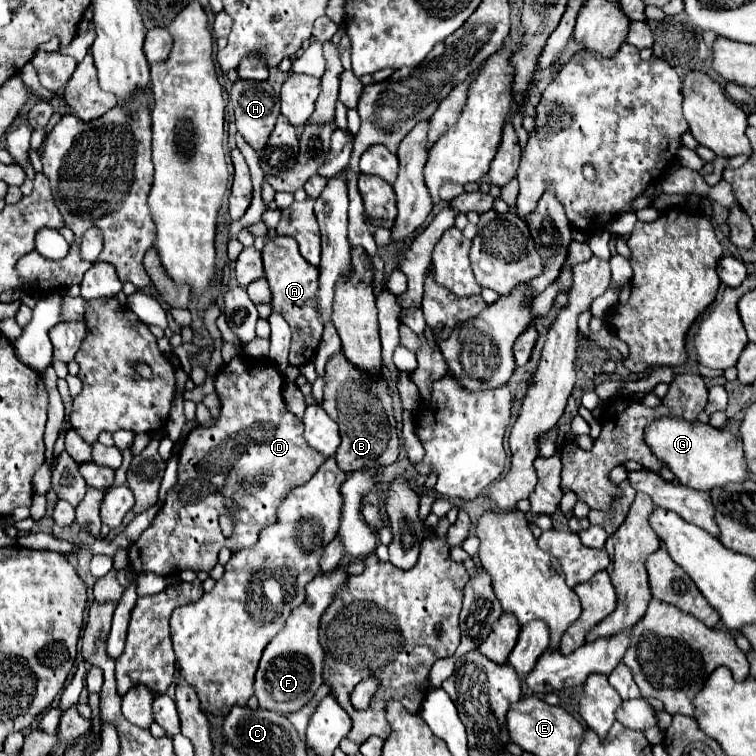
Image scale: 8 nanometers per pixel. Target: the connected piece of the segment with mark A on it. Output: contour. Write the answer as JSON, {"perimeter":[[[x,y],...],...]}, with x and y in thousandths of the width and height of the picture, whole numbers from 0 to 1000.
{"perimeter":[[[364,313],[348,327],[348,351],[351,351],[351,366],[356,372],[361,398],[358,403],[377,419],[388,438],[385,448],[385,464],[382,464],[382,483],[398,485],[401,480],[414,478],[419,456],[425,451],[427,427],[417,411],[417,380],[419,380],[419,353],[409,351],[396,329],[393,319],[385,313]]]}

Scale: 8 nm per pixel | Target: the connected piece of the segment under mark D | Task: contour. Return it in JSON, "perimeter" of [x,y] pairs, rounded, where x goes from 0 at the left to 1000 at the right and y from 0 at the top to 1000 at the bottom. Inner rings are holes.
{"perimeter":[[[311,472],[303,483],[298,483],[287,499],[284,499],[284,515],[287,515],[287,522],[290,522],[290,530],[292,530],[292,549],[287,554],[287,560],[282,565],[261,565],[255,567],[250,575],[247,575],[247,583],[239,594],[239,602],[237,602],[237,631],[234,631],[234,639],[224,647],[221,652],[221,663],[218,668],[213,671],[213,676],[208,679],[208,684],[202,687],[202,692],[187,705],[187,710],[181,716],[176,716],[171,721],[171,750],[176,758],[192,758],[192,755],[200,755],[200,758],[208,758],[208,761],[234,761],[239,755],[279,755],[284,747],[287,747],[287,731],[292,724],[303,724],[306,729],[316,729],[316,726],[327,726],[327,724],[335,724],[340,710],[343,710],[343,702],[358,692],[366,689],[366,673],[369,668],[374,665],[374,660],[382,655],[382,649],[388,649],[390,644],[396,642],[403,642],[414,626],[422,620],[422,615],[430,610],[430,604],[419,597],[414,597],[406,583],[401,581],[401,560],[385,549],[380,541],[377,541],[377,533],[374,533],[374,522],[372,522],[372,515],[374,515],[374,496],[369,493],[366,485],[361,485],[358,478],[353,475],[332,475],[332,472]],[[298,657],[306,657],[313,663],[316,668],[316,679],[313,679],[313,702],[308,705],[308,710],[295,710],[292,700],[290,700],[290,689],[287,684],[295,679],[295,660]]]}

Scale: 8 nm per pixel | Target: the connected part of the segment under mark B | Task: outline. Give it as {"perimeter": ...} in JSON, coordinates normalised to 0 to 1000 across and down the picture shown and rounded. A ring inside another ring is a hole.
{"perimeter":[[[446,467],[433,478],[427,538],[446,560],[451,560],[448,565],[451,589],[443,599],[443,607],[454,623],[470,623],[475,618],[499,620],[525,607],[528,581],[525,581],[525,565],[522,565],[517,525],[515,525],[509,501],[504,504],[496,504],[491,499],[485,501],[485,496],[470,488],[456,475],[454,467]],[[448,546],[454,549],[459,546],[459,557],[456,552],[448,552]]]}

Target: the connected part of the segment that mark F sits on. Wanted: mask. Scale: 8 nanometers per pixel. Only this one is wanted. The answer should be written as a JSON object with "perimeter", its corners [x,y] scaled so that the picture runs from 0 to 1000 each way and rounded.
{"perimeter":[[[448,745],[438,761],[422,758],[406,774],[403,795],[385,808],[377,832],[369,835],[351,856],[337,893],[337,922],[343,925],[345,938],[382,946],[396,940],[417,922],[422,906],[427,903],[427,882],[430,882],[430,864],[422,851],[422,819],[430,811],[430,806],[440,798],[443,784],[454,779],[456,769],[459,769],[456,745]]]}

